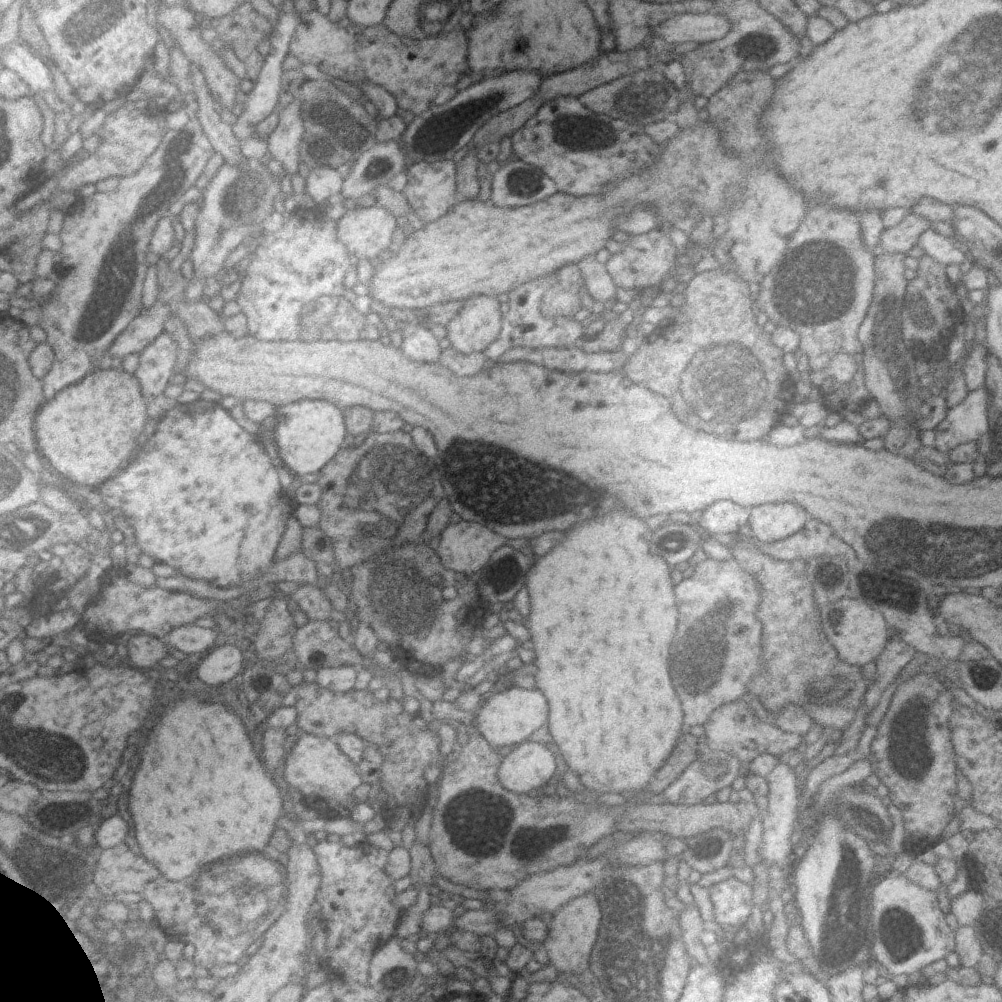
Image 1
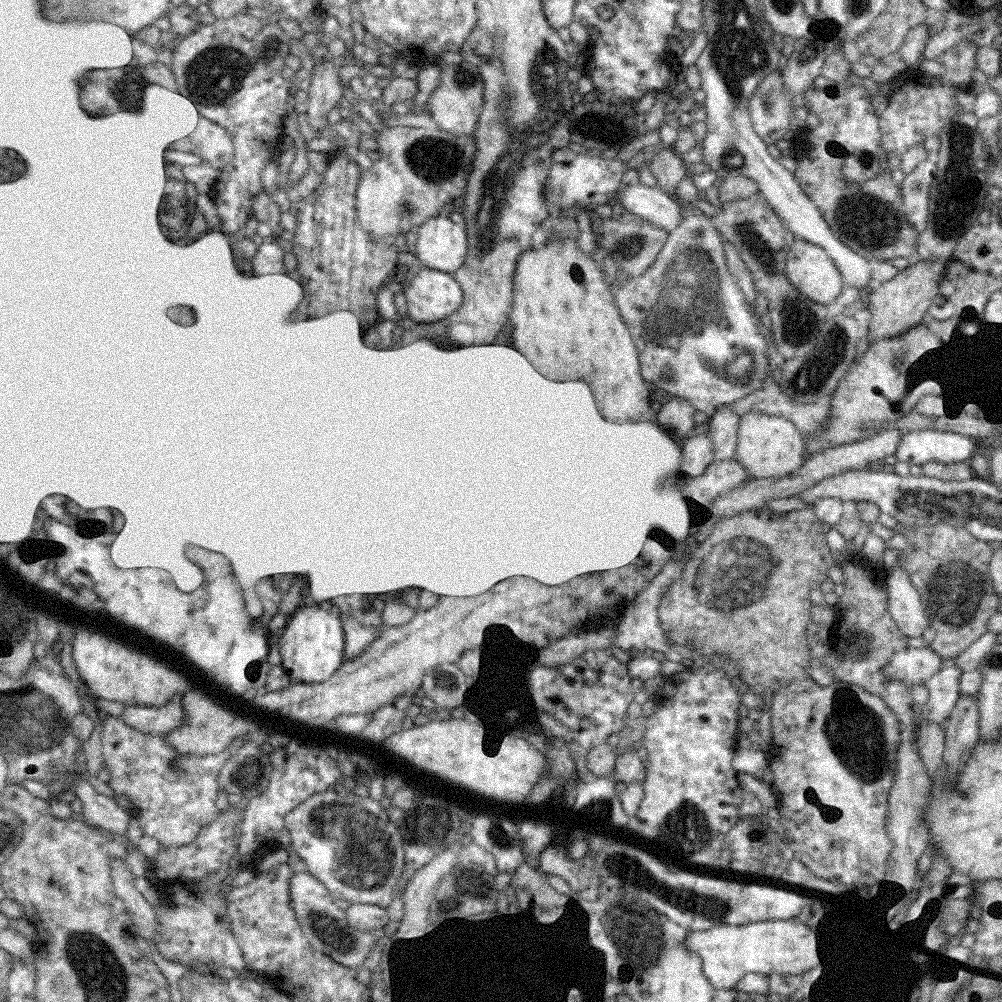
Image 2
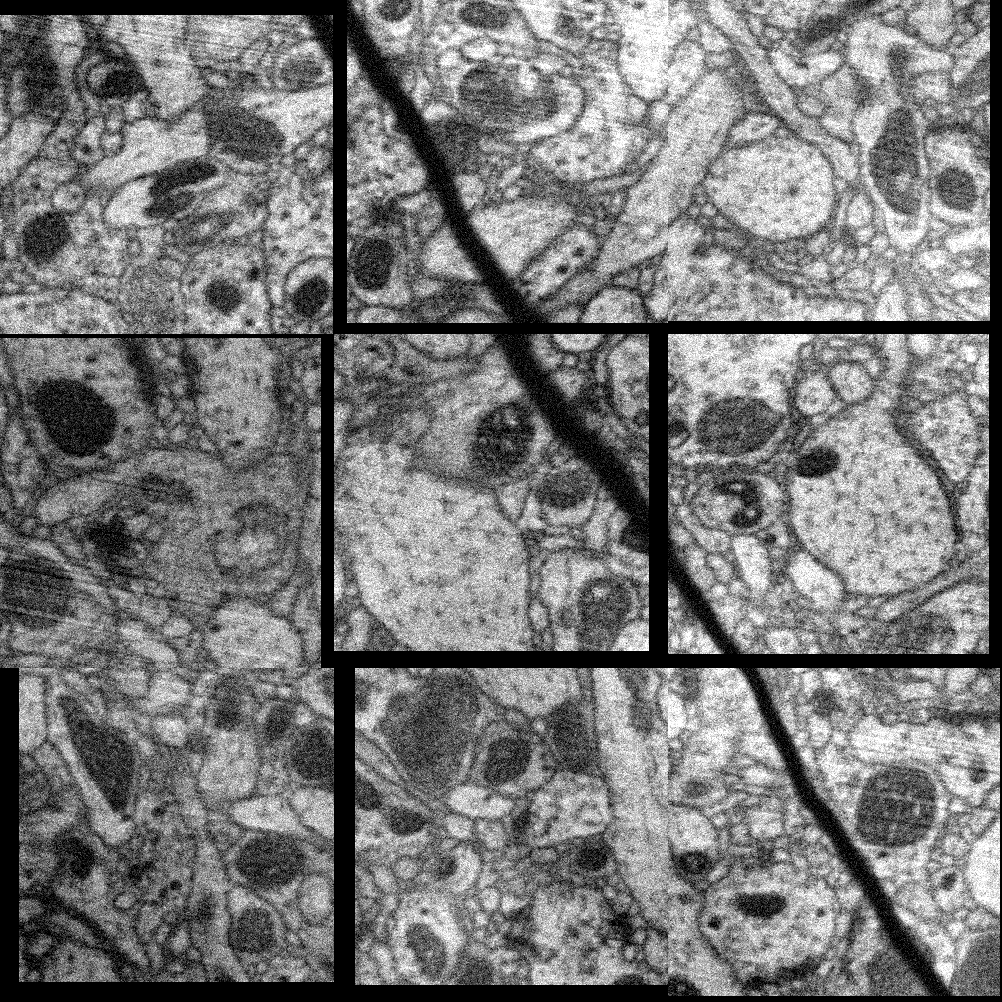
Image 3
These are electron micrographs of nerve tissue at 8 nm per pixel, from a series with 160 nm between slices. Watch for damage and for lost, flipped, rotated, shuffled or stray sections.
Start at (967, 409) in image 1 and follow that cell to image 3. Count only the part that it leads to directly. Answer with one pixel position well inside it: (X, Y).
(168, 693)

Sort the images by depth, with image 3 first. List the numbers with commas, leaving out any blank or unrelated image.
3, 2, 1

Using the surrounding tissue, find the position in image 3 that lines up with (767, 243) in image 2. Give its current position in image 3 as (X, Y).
(375, 817)

